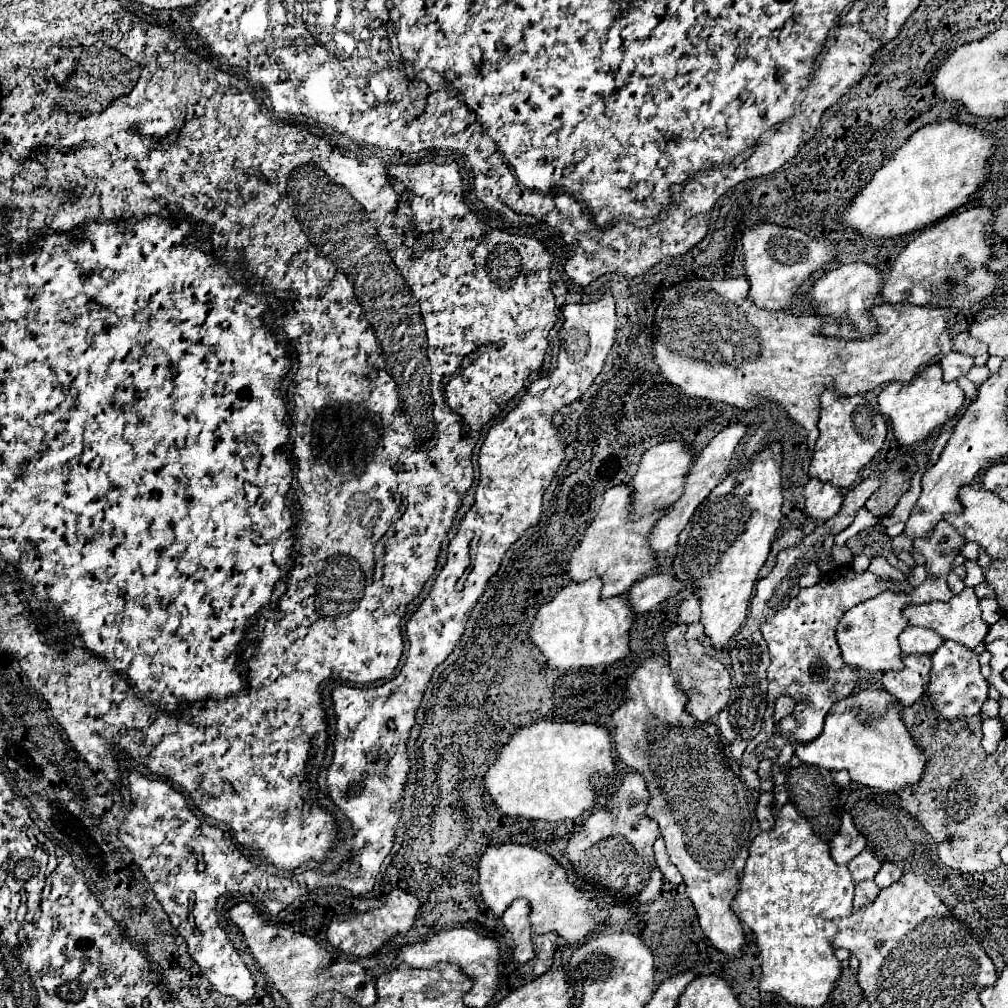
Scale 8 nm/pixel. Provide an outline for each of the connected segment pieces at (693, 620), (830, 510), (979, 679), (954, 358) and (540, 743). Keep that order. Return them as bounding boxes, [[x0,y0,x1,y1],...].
[[679,595,699,625],[803,479,843,521],[925,643,987,721],[939,351,973,381],[483,721,613,823]]

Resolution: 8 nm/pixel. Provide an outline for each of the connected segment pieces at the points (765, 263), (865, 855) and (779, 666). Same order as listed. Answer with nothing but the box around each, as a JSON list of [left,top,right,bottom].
[[741,225,837,309],[847,849,881,883],[743,565,885,769]]

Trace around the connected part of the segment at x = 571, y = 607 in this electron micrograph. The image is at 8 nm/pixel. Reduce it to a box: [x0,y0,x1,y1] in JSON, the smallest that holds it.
[529,579,633,669]

